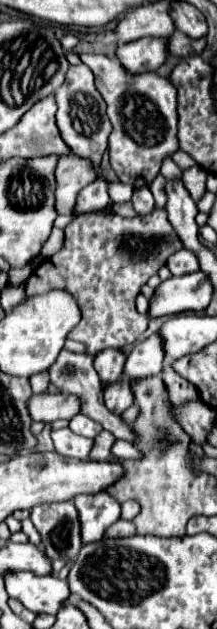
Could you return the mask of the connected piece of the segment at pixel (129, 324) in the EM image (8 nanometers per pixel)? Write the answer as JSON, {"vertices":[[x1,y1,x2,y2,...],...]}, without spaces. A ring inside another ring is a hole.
{"vertices":[[155,209,151,215,137,219,85,213,73,219,73,223,65,229,63,249,45,259,33,271,27,279,25,293,29,297,49,289,71,291,79,301,83,319,69,333,69,339,87,345,89,355,97,355,99,351,111,347,123,349,125,345,135,343,149,323,149,317,137,313,135,309,137,293,151,275,157,275,171,251,179,249,181,243,167,219,165,209]]}

